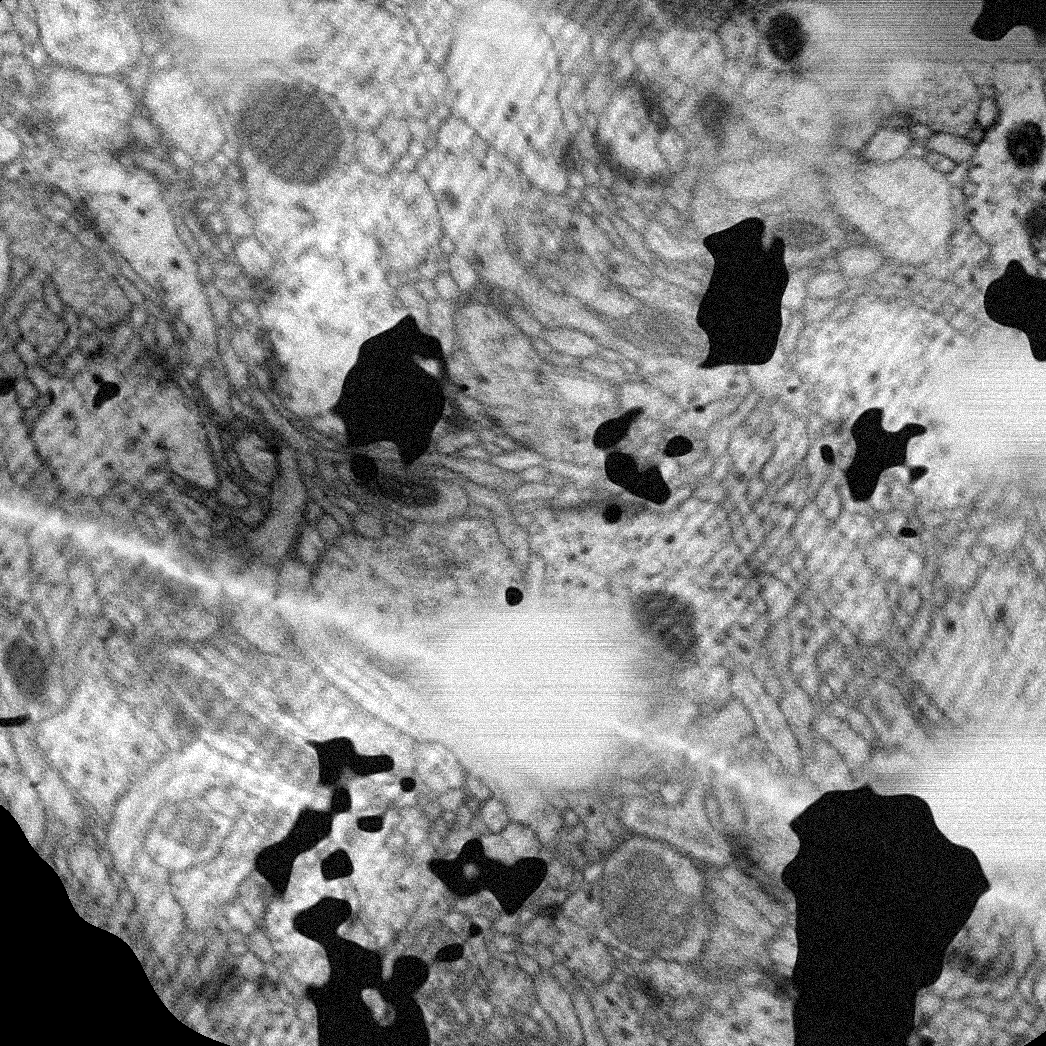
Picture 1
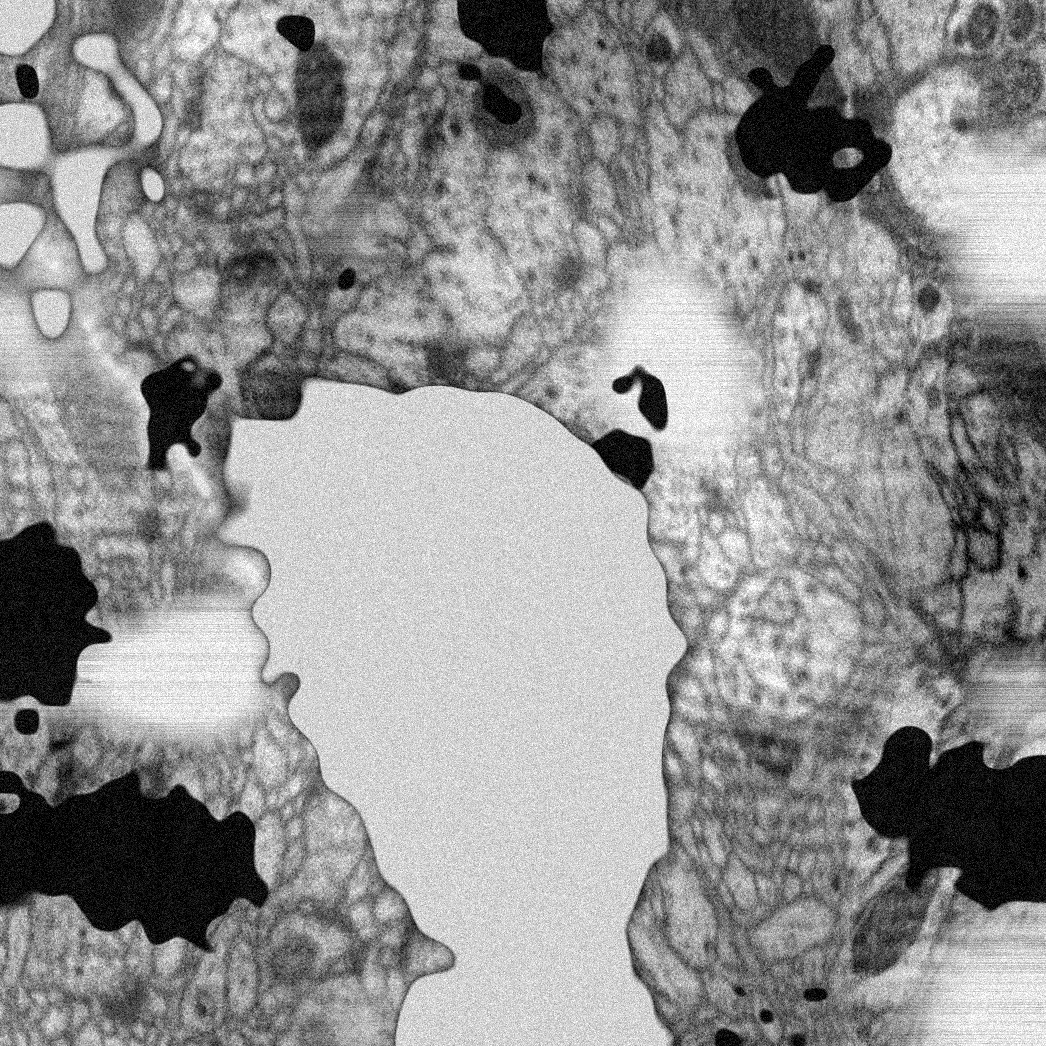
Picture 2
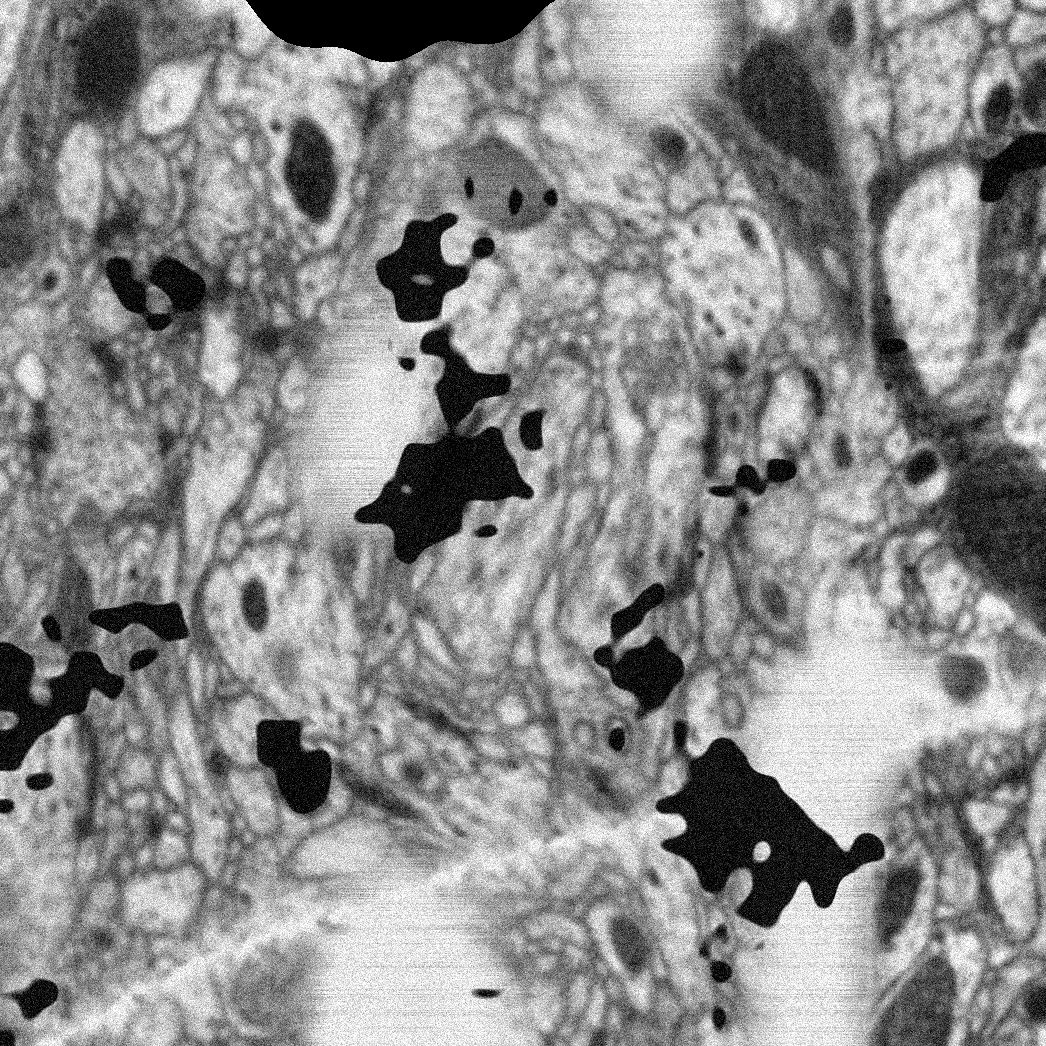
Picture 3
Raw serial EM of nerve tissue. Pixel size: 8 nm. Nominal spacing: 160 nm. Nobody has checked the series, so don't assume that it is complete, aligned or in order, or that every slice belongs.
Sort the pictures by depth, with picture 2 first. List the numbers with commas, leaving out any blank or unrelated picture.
2, 3, 1

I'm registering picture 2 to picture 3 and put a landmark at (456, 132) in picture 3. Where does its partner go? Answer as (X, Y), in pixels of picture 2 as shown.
(463, 50)

